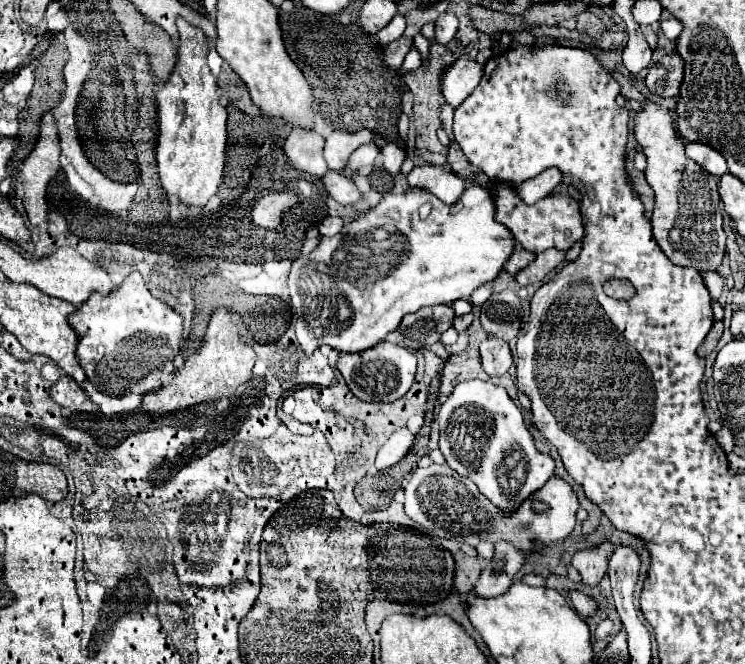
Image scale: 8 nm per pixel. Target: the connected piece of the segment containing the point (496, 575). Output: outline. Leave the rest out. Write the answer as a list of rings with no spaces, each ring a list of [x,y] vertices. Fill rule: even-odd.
[[[500,541],[494,547],[496,547],[496,555],[488,563],[488,567],[482,569],[478,581],[474,583],[474,589],[472,589],[478,597],[504,595],[510,589],[514,575],[526,563],[526,553],[518,553],[518,549],[514,549],[514,545]]]

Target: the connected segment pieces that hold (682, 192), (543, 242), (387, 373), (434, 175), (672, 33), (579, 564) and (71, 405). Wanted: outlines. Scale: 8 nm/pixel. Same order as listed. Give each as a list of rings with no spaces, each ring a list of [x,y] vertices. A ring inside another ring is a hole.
[[[646,101],[644,111],[636,113],[634,135],[648,159],[646,181],[654,189],[656,207],[652,213],[652,231],[664,255],[682,267],[694,267],[700,273],[716,271],[726,251],[726,233],[718,209],[718,181],[684,155],[684,141],[674,133],[668,109]]]
[[[496,183],[494,185],[494,201],[496,201],[496,219],[510,229],[514,239],[532,253],[542,253],[550,247],[568,251],[576,241],[584,237],[584,223],[580,205],[572,197],[544,197],[534,205],[526,205],[518,201],[510,183]]]
[[[382,341],[376,347],[370,347],[362,353],[350,353],[350,355],[342,353],[338,359],[338,371],[342,373],[342,377],[346,379],[346,385],[358,399],[390,403],[406,395],[408,389],[412,387],[414,373],[416,373],[416,357],[412,351],[408,351],[402,345]]]
[[[422,165],[422,167],[414,167],[412,173],[408,175],[408,181],[414,183],[416,187],[422,185],[422,189],[430,191],[432,195],[436,195],[440,201],[452,205],[460,199],[462,191],[466,189],[466,181],[460,179],[458,175],[450,173],[444,167],[436,167],[436,165]],[[428,167],[428,173],[424,173],[422,169]]]
[[[670,17],[670,19],[666,19],[666,21],[660,23],[660,29],[662,29],[662,33],[664,33],[668,39],[676,39],[676,37],[680,35],[680,31],[682,31],[682,25],[680,25],[674,17]]]
[[[604,541],[602,545],[598,545],[594,549],[584,549],[574,555],[572,565],[580,571],[582,581],[586,585],[594,587],[600,583],[600,579],[606,575],[606,565],[608,565],[612,551],[614,551],[612,545],[608,541]]]
[[[62,377],[60,381],[56,381],[50,389],[50,397],[60,405],[66,407],[70,411],[78,411],[78,413],[98,413],[98,405],[94,405],[88,395],[82,391],[82,387],[70,379],[70,377]]]

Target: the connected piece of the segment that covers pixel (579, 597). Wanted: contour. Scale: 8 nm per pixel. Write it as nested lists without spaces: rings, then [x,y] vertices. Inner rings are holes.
[[[572,591],[572,593],[570,593],[570,599],[572,599],[574,609],[576,609],[582,617],[588,617],[588,615],[592,615],[592,613],[596,611],[596,603],[594,603],[590,597],[586,597],[586,595],[578,593],[578,591]]]

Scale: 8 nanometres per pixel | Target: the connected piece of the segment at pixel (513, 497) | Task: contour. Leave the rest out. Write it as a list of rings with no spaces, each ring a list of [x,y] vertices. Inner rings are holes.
[[[480,379],[458,383],[440,407],[438,423],[440,451],[446,463],[458,475],[472,479],[480,493],[500,509],[514,509],[514,505],[520,505],[554,475],[554,459],[550,455],[540,455],[524,425],[522,411],[504,387]]]

